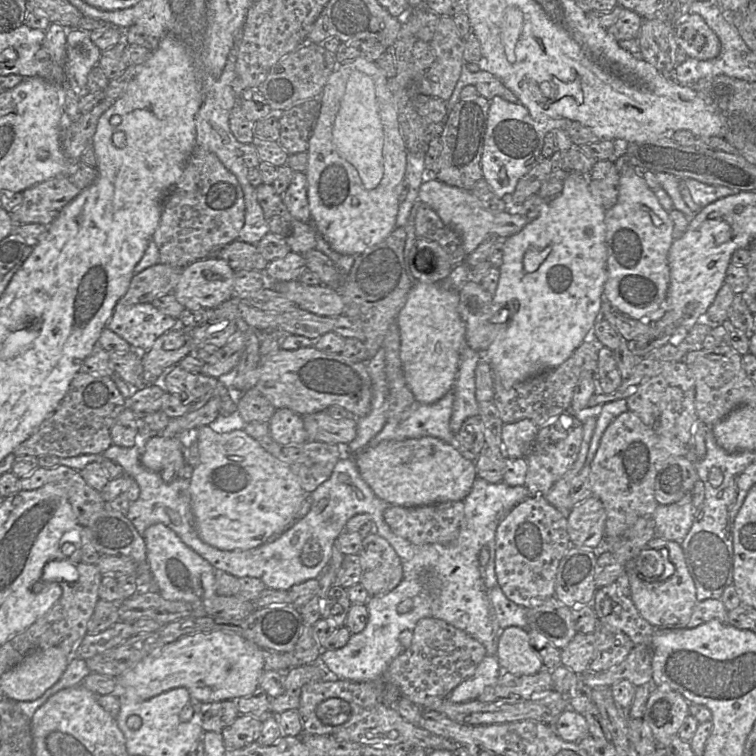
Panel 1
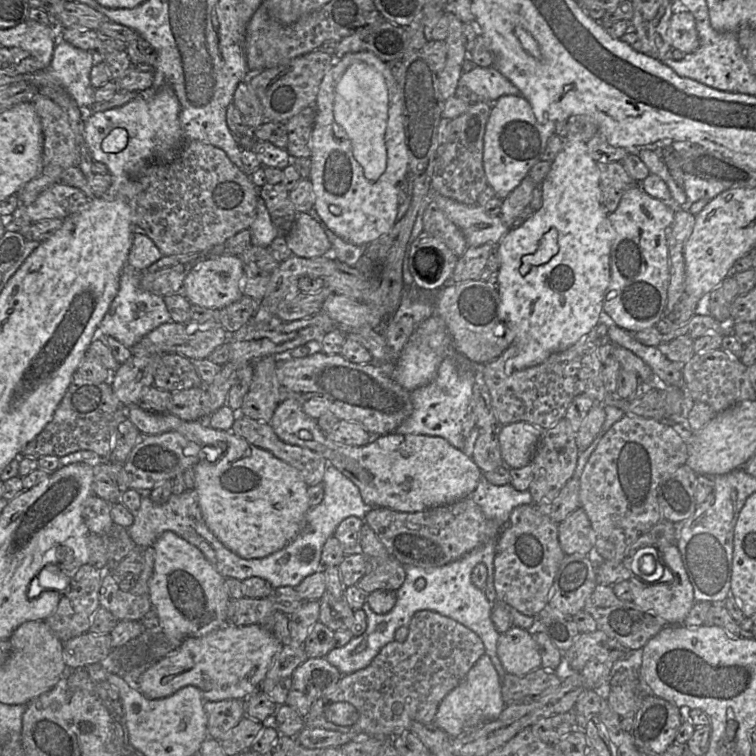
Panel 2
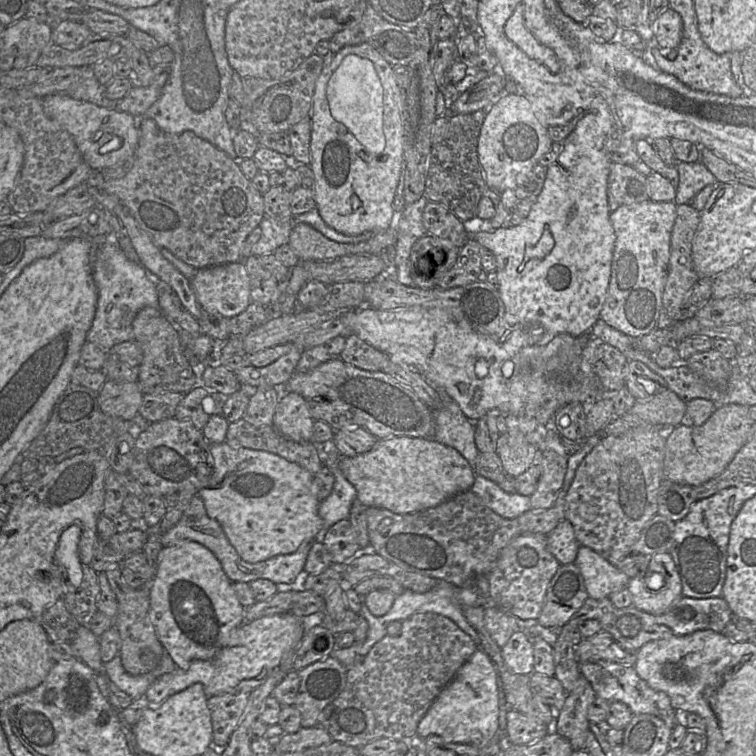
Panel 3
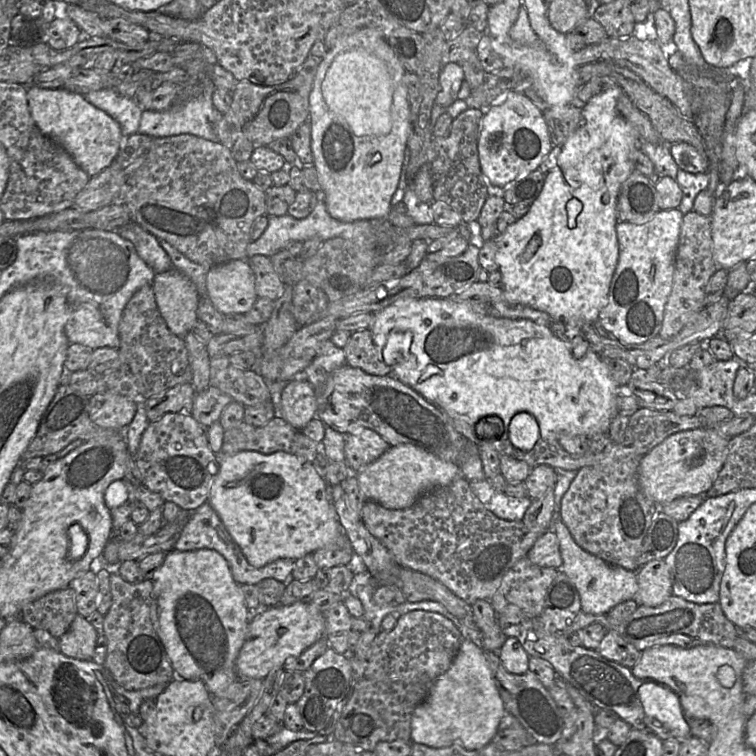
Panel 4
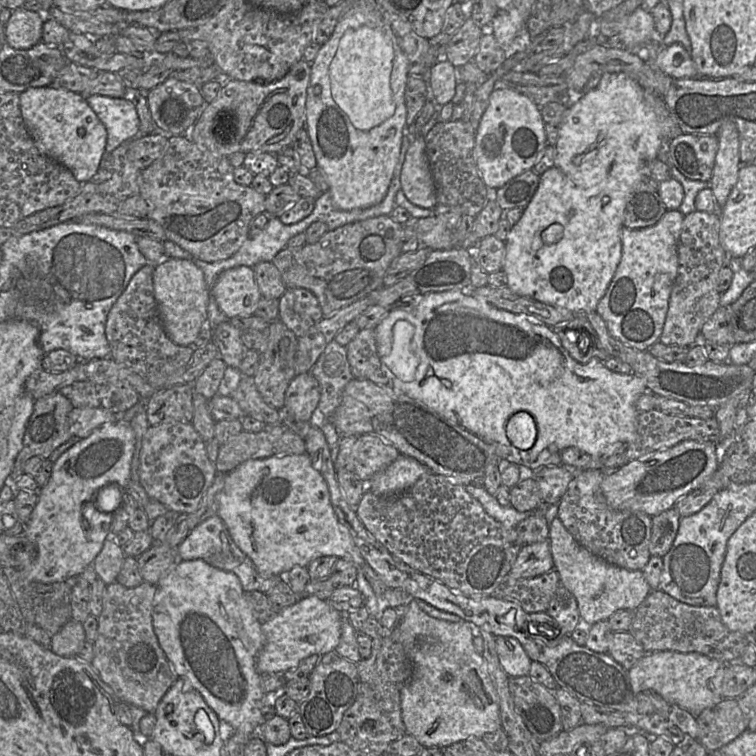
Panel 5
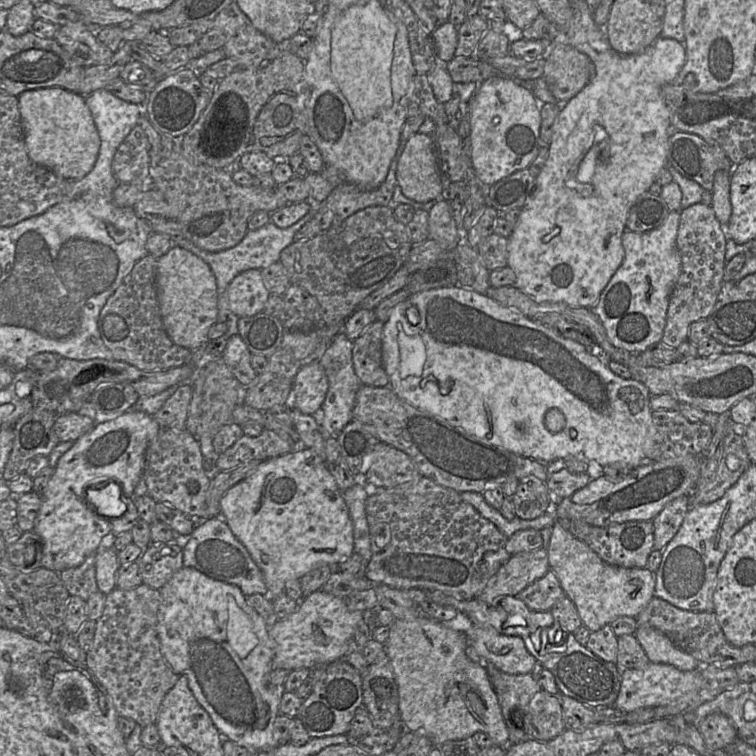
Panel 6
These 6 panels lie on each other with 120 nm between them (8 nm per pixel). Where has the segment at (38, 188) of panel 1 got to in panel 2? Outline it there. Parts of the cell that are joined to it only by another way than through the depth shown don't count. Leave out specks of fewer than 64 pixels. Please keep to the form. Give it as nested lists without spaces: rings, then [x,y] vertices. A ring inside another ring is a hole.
[[[54,183],[43,190],[33,203],[25,207],[30,222],[46,219],[65,219],[81,210],[88,199],[78,188],[62,183]]]

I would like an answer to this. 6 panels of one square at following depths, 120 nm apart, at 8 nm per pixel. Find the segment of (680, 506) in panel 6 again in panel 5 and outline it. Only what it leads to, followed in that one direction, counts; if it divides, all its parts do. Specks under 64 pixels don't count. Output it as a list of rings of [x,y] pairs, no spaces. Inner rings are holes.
[[[676,508],[652,517],[652,533],[650,540],[650,554],[663,558],[672,548],[676,538],[681,515]]]

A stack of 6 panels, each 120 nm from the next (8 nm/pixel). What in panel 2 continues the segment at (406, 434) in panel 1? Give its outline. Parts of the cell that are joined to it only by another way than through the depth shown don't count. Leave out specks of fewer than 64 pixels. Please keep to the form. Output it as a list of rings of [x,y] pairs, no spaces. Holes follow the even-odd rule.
[[[454,346],[439,366],[436,377],[427,385],[411,392],[413,411],[411,415],[394,431],[397,434],[418,434],[438,436],[447,440],[452,446],[472,457],[473,447],[478,437],[478,430],[473,429],[468,441],[462,434],[464,419],[469,412],[473,386],[482,380],[482,366],[469,360]]]

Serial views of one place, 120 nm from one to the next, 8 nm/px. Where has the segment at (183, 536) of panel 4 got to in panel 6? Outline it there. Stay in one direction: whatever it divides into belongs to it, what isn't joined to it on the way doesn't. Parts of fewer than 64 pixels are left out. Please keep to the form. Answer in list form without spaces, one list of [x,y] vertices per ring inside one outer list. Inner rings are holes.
[[[217,516],[198,521],[192,534],[184,539],[183,565],[195,568],[210,578],[238,586],[247,597],[265,595],[268,591],[262,571],[251,558],[245,546],[234,536],[228,524]]]

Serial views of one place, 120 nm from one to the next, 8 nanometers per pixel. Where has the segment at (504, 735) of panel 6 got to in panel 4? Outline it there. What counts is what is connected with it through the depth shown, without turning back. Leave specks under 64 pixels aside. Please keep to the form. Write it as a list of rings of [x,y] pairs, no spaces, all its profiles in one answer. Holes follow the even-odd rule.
[[[464,638],[450,668],[437,678],[427,698],[413,711],[411,742],[436,749],[457,745],[479,751],[491,743],[505,714],[484,650]]]

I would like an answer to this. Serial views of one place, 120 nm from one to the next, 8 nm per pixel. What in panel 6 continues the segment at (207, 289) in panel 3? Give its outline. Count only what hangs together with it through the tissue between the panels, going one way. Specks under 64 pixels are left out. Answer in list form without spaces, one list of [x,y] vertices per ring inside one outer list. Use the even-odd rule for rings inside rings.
[[[259,269],[243,271],[227,287],[229,309],[239,318],[263,312],[269,295]]]

